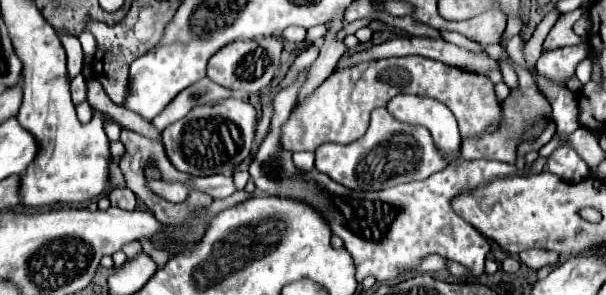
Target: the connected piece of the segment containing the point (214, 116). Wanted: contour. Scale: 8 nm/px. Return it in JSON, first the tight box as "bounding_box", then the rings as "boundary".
{"bounding_box":[162,98,256,176],"boundary":[[[228,98],[228,102],[214,102],[212,106],[198,106],[182,122],[174,122],[164,130],[162,144],[174,168],[192,176],[226,174],[232,176],[234,168],[250,156],[256,136],[256,110],[252,104]]]}

